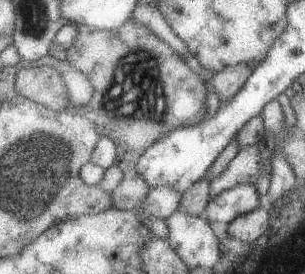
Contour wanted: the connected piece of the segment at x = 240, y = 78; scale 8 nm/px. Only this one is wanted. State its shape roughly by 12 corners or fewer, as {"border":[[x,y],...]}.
{"border":[[247,64],[214,73],[209,83],[221,103],[245,88]]}

